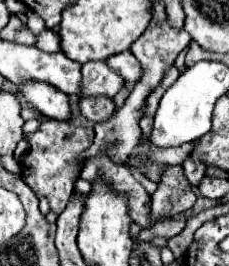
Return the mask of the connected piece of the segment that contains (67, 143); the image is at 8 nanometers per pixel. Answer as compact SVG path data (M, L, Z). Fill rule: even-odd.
M48 119L42 121L38 131L30 135L30 151L22 161L22 177L26 185L38 195L46 197L50 211L62 213L66 207L72 191L74 191L74 181L78 177L78 161L82 153L92 145L94 139L94 129L84 129L84 127L74 127L64 121ZM78 159L78 161L76 161Z

